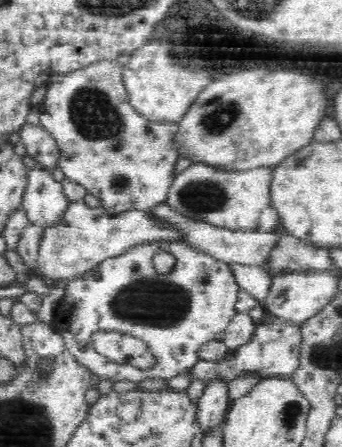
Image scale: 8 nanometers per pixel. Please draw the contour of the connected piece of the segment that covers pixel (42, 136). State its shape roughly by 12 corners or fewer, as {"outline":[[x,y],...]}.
{"outline":[[40,124],[18,131],[27,156],[52,172],[56,140]]}

